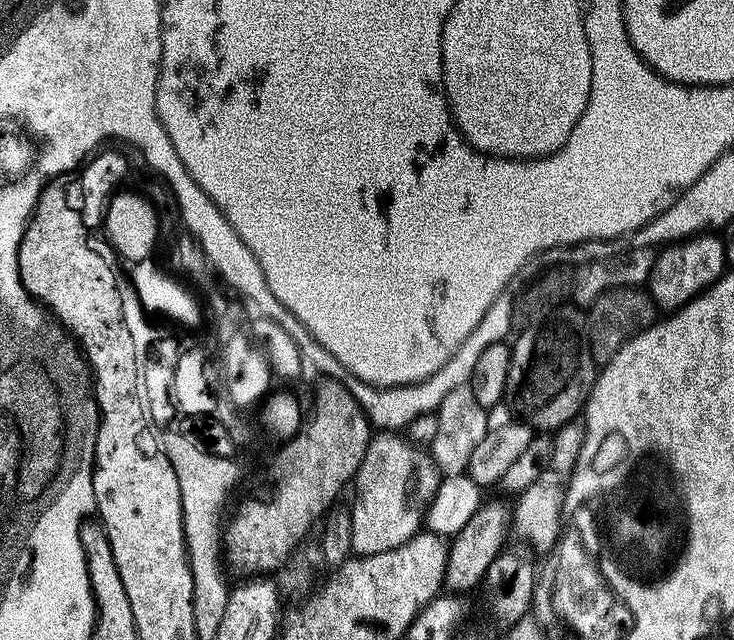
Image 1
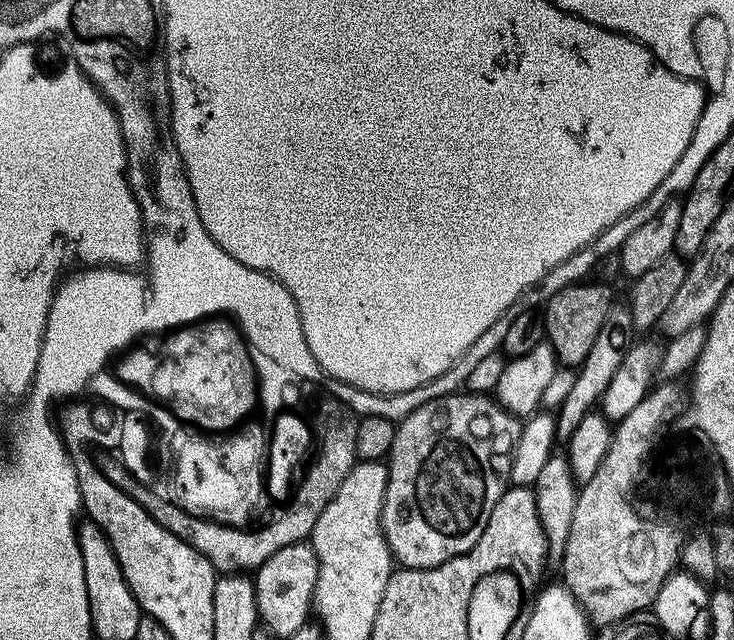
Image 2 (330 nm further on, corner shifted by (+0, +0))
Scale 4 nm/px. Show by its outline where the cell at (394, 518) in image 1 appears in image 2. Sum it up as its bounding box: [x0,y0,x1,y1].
[380,390,521,569]

